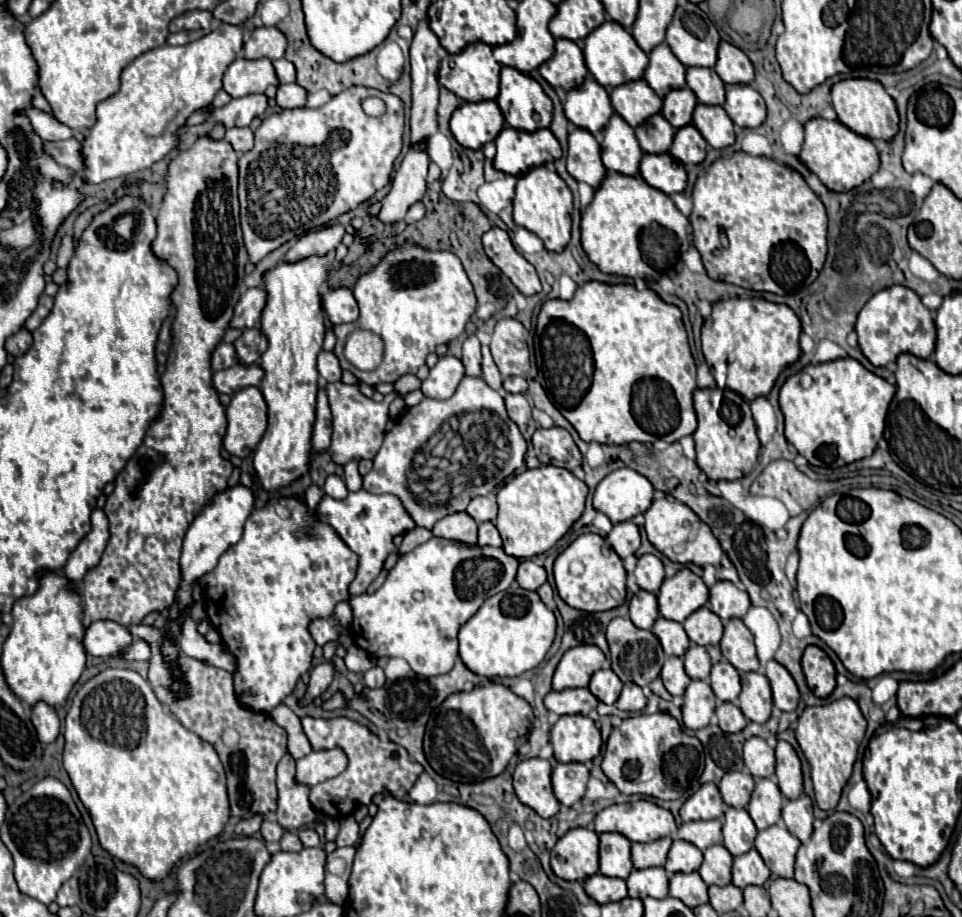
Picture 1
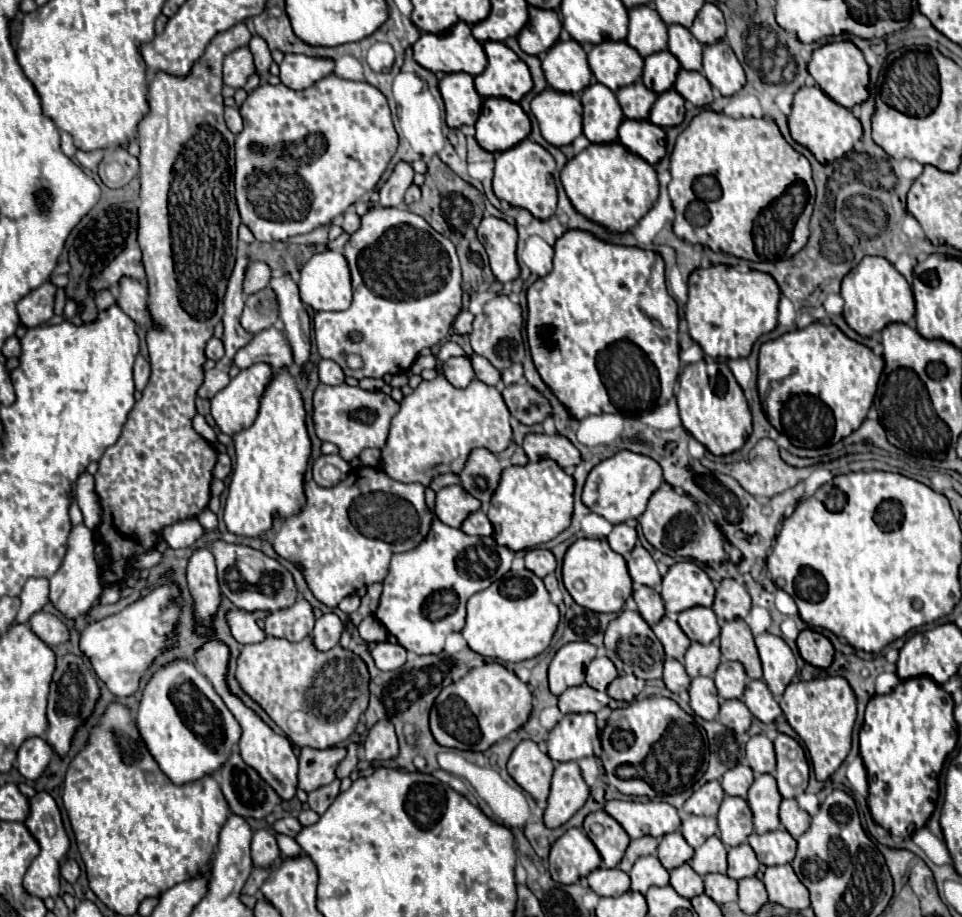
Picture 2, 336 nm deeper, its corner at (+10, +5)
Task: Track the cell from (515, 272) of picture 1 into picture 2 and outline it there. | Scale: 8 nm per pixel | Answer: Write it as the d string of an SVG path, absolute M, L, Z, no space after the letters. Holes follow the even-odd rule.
M484 216L478 226L478 240L486 248L490 268L498 282L512 282L518 278L520 268L516 262L518 232L502 218Z

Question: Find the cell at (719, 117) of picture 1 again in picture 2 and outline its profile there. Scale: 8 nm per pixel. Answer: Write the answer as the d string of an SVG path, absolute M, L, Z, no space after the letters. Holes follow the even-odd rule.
M680 68L676 82L674 82L674 90L678 90L678 94L682 94L694 106L706 106L714 100L710 82L706 80L706 76L702 72Z

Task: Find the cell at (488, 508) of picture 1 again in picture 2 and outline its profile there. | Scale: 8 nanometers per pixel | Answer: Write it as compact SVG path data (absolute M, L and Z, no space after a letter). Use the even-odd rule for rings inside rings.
M478 448L470 452L466 466L460 474L464 490L468 490L482 504L488 504L502 476L502 466L496 454L490 454L486 448Z

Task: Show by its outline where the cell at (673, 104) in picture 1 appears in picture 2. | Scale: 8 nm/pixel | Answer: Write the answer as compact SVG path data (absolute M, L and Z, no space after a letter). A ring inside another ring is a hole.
M662 50L658 54L650 54L644 58L644 72L642 82L656 94L662 94L674 86L676 74L680 66L678 60L668 52Z

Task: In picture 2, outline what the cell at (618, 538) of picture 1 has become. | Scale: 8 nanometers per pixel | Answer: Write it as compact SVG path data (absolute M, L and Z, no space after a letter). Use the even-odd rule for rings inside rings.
M616 524L612 534L608 536L608 544L618 554L628 554L636 546L636 528L632 524Z

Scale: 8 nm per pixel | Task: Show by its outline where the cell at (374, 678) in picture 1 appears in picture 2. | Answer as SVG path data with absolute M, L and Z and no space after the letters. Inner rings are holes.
M378 642L374 644L372 648L372 656L374 656L374 662L380 670L396 670L400 666L404 666L406 662L406 650L398 644L392 644L392 642Z

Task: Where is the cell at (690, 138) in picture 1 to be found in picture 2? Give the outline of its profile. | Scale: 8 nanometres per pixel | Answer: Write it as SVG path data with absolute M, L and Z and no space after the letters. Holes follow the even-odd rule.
M666 90L658 96L658 100L654 102L648 120L656 126L668 128L668 126L676 126L680 124L684 118L684 98L674 90Z

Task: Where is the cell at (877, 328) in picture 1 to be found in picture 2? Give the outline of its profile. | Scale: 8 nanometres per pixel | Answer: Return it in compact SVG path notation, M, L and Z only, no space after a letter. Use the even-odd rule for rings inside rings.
M866 256L842 280L840 296L844 298L844 320L860 336L872 336L890 322L908 322L914 318L914 296L906 278L882 256Z

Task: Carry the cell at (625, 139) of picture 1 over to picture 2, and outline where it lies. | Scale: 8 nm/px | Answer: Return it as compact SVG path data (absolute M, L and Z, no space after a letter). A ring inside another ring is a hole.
M592 82L582 90L584 104L584 134L594 144L608 144L618 140L618 126L624 120L622 108L614 92L600 82Z

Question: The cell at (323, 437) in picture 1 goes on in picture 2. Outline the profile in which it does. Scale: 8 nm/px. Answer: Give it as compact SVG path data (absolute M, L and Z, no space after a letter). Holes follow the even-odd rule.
M282 274L270 280L270 288L278 296L280 318L284 322L284 334L294 352L296 368L302 368L310 356L310 320L306 306L298 296L298 286L290 274Z

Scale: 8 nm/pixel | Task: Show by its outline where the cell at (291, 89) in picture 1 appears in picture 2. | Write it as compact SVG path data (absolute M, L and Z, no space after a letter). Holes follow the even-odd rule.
M286 54L280 64L280 80L292 90L310 88L320 78L332 74L334 60L306 54Z

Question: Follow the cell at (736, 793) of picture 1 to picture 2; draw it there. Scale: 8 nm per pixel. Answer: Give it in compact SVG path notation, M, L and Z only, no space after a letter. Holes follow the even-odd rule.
M738 764L738 766L730 768L730 770L724 774L724 778L722 778L722 788L724 788L724 792L730 794L730 796L746 798L748 788L752 786L752 782L754 782L754 776L752 776L750 766Z

